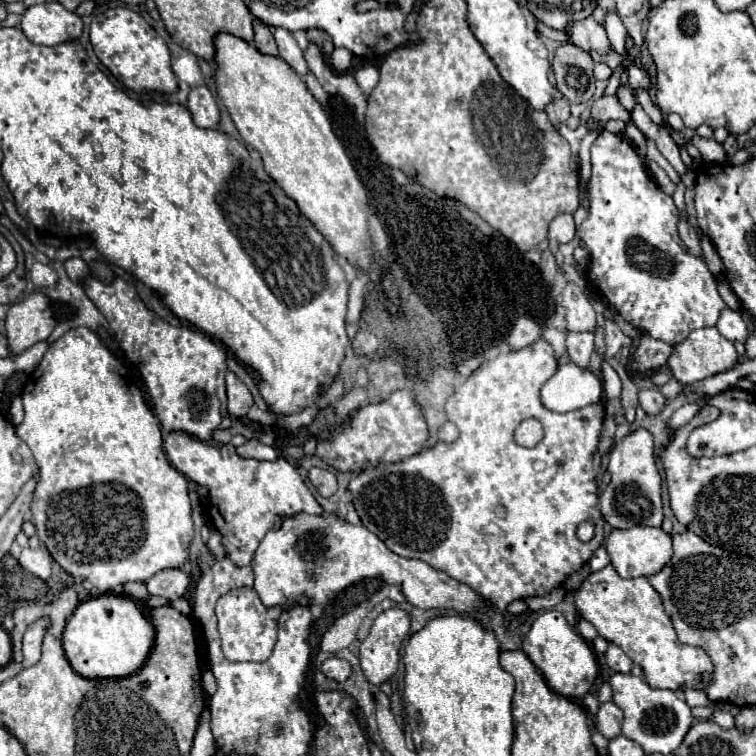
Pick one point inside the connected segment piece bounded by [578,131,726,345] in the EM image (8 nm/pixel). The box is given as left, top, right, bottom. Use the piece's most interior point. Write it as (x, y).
(637, 260)

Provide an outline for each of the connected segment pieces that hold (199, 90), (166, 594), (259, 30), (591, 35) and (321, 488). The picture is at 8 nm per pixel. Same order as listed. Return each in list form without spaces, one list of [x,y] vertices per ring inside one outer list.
[[[206,85],[200,87],[192,87],[188,93],[188,103],[186,103],[188,111],[192,113],[192,119],[198,127],[206,127],[206,129],[214,129],[220,121],[220,113],[218,113],[218,105],[212,97],[212,93],[208,91]]]
[[[164,569],[146,581],[150,595],[160,595],[168,601],[180,599],[190,587],[190,575],[184,569]]]
[[[254,19],[254,45],[260,49],[260,53],[278,55],[278,47],[276,47],[270,27],[266,23],[262,23],[260,19]]]
[[[588,17],[584,21],[576,21],[572,29],[566,31],[570,41],[582,47],[584,51],[596,51],[600,55],[608,55],[612,45],[606,35],[606,29],[602,23],[598,23],[594,17]]]
[[[314,467],[314,469],[310,469],[308,479],[318,489],[318,493],[334,493],[336,491],[336,475],[332,471]]]

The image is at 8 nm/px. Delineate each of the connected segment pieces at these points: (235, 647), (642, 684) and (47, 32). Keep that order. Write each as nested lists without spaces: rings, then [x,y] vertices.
[[[238,589],[218,599],[216,603],[216,617],[218,617],[218,631],[222,639],[222,651],[228,661],[266,661],[276,645],[276,629],[278,617],[284,609],[272,607],[266,609],[258,593],[252,589]]]
[[[614,673],[610,677],[610,687],[614,693],[614,703],[624,711],[622,735],[638,743],[644,753],[672,753],[684,739],[686,731],[690,729],[694,717],[690,707],[676,691],[670,689],[652,689],[642,677],[632,673]]]
[[[48,1],[26,9],[22,31],[32,43],[54,47],[78,39],[82,35],[82,19],[58,1]]]

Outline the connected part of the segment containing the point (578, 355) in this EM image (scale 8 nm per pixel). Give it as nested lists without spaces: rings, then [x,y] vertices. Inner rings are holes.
[[[570,331],[568,333],[568,339],[566,339],[566,347],[568,347],[570,359],[578,367],[588,369],[590,355],[594,353],[594,333],[592,331],[582,331],[582,333]]]

